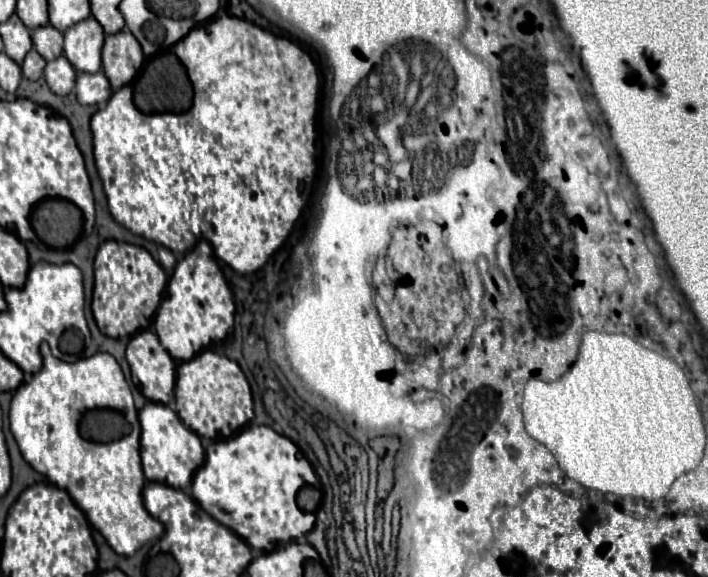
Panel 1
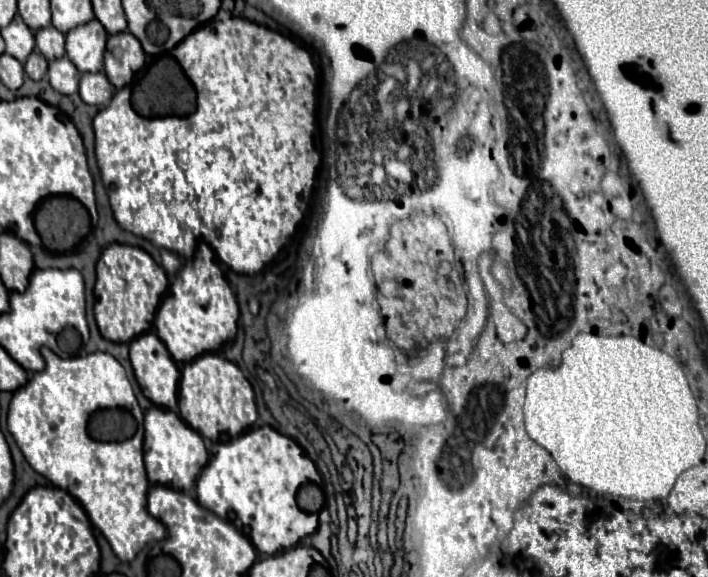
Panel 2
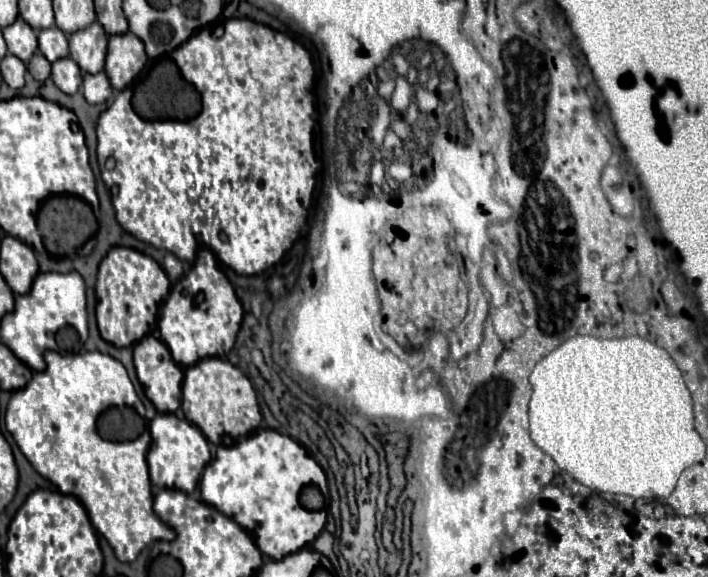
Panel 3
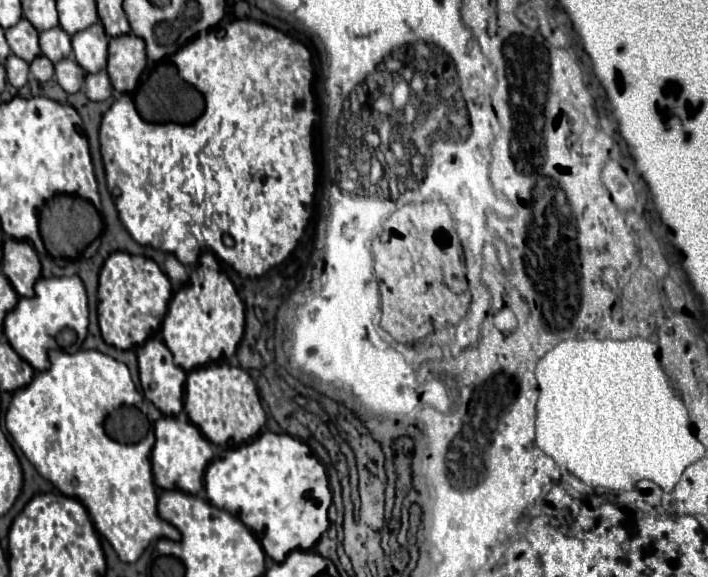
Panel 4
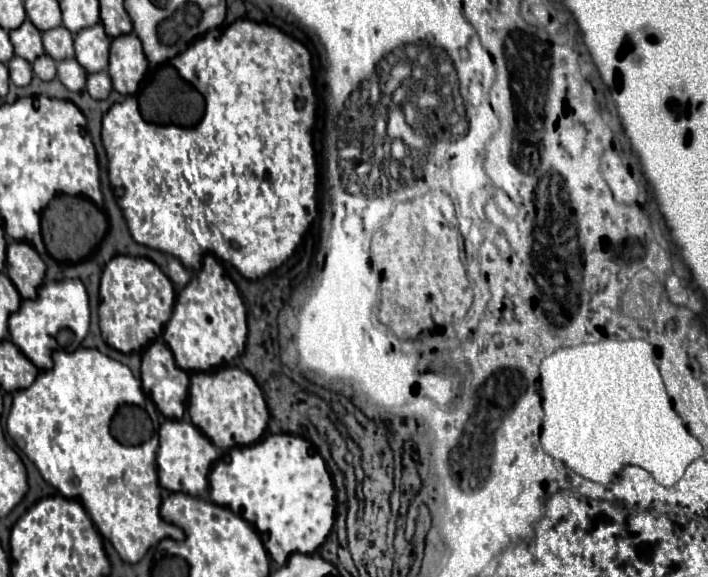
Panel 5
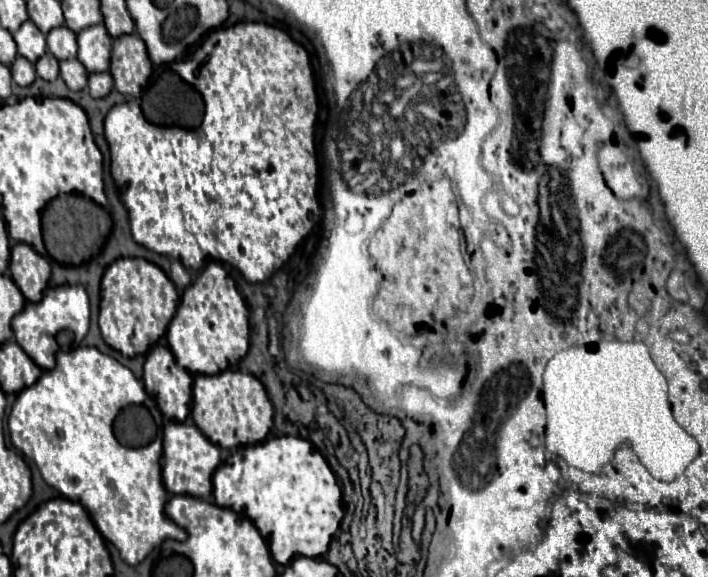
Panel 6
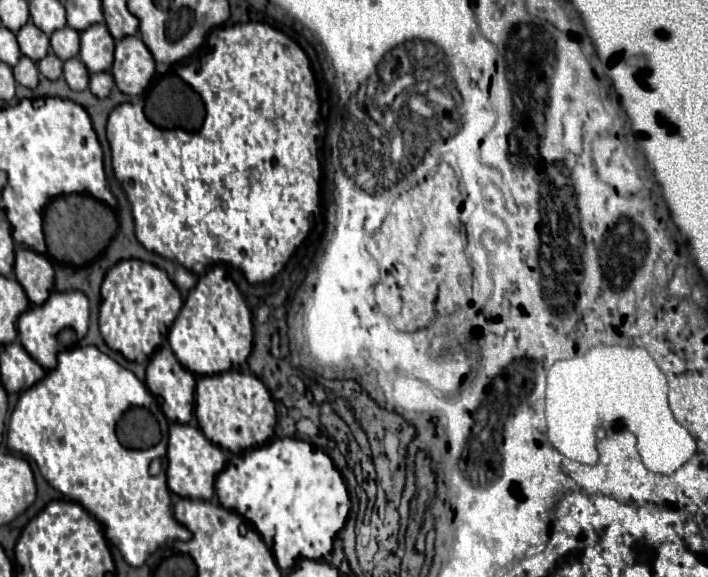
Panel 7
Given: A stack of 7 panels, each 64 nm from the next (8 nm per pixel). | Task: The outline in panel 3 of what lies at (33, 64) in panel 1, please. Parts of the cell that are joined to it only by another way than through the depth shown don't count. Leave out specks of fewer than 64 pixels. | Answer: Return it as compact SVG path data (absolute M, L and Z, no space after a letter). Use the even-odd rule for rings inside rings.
M36 52L28 62L28 72L32 74L34 80L44 82L46 78L50 78L50 62L40 52Z

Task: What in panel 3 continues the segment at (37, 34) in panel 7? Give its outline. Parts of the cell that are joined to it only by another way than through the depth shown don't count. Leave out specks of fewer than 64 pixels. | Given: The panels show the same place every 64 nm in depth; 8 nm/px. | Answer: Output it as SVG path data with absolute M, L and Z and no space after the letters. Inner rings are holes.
M18 16L14 24L6 26L2 30L4 40L8 44L8 52L18 56L22 62L28 62L30 56L38 50L38 38L36 32Z

